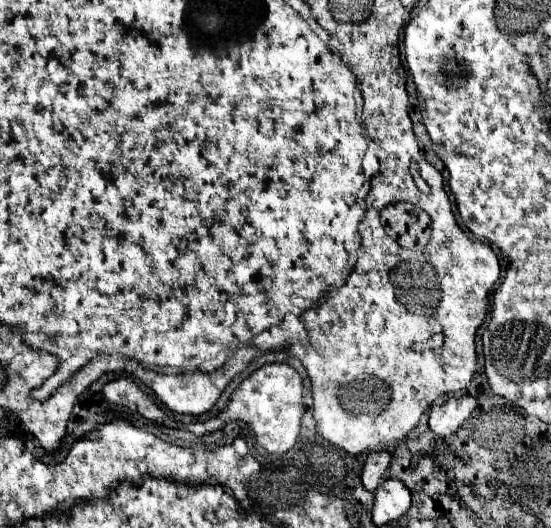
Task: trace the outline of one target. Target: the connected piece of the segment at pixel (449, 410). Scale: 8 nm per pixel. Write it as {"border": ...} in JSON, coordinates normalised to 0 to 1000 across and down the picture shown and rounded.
{"border":[[[853,746],[842,750],[820,750],[799,769],[784,769],[780,777],[780,814],[795,826],[824,822],[842,795],[864,777],[868,758]]]}

